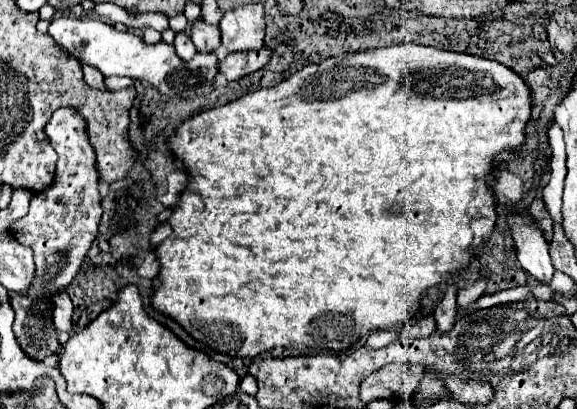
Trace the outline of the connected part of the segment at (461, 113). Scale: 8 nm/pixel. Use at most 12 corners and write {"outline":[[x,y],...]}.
{"outline":[[508,66],[204,110],[152,306],[254,358],[420,312],[496,224]]}

